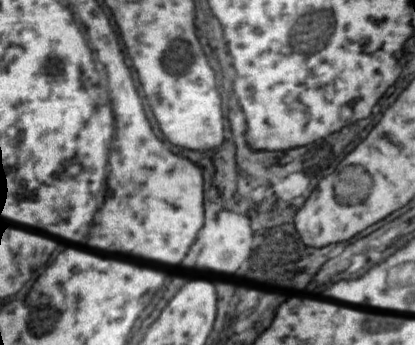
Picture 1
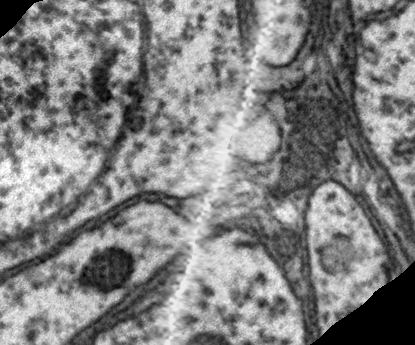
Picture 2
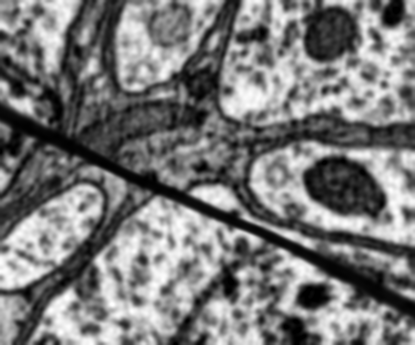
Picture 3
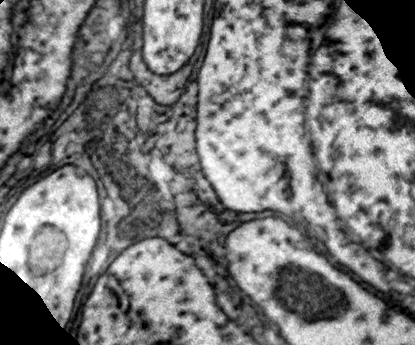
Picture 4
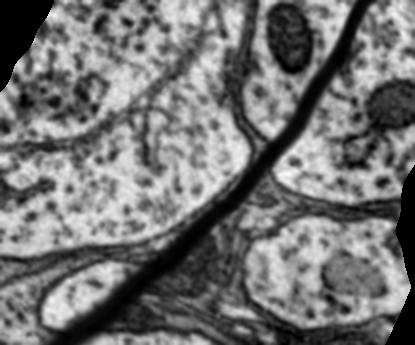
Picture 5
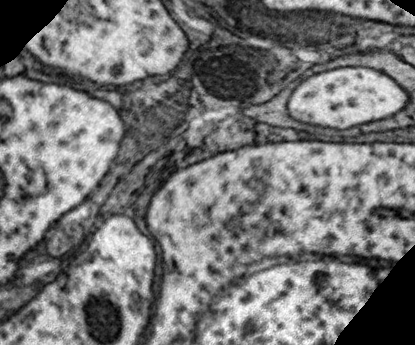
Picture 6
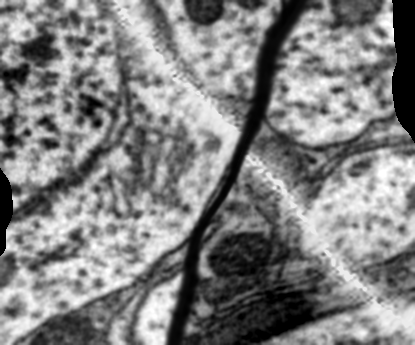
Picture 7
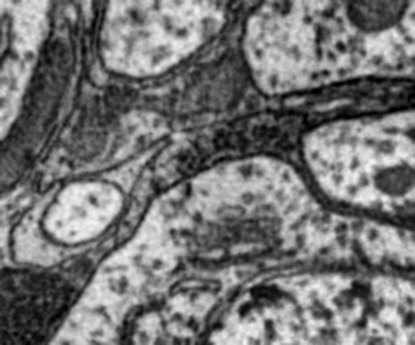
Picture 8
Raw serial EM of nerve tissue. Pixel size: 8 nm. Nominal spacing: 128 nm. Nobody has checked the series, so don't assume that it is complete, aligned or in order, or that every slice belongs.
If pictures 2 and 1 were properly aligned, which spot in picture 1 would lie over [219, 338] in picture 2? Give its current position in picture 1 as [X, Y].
[311, 48]

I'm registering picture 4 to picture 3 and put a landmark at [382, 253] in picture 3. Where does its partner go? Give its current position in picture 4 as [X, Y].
[365, 277]

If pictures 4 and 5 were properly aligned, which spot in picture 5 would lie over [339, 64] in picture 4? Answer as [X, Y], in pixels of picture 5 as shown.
[64, 120]

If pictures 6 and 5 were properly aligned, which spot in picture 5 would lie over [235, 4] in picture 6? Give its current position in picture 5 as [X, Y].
[205, 341]

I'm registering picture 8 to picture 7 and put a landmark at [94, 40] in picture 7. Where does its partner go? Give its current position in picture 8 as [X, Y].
[349, 287]

